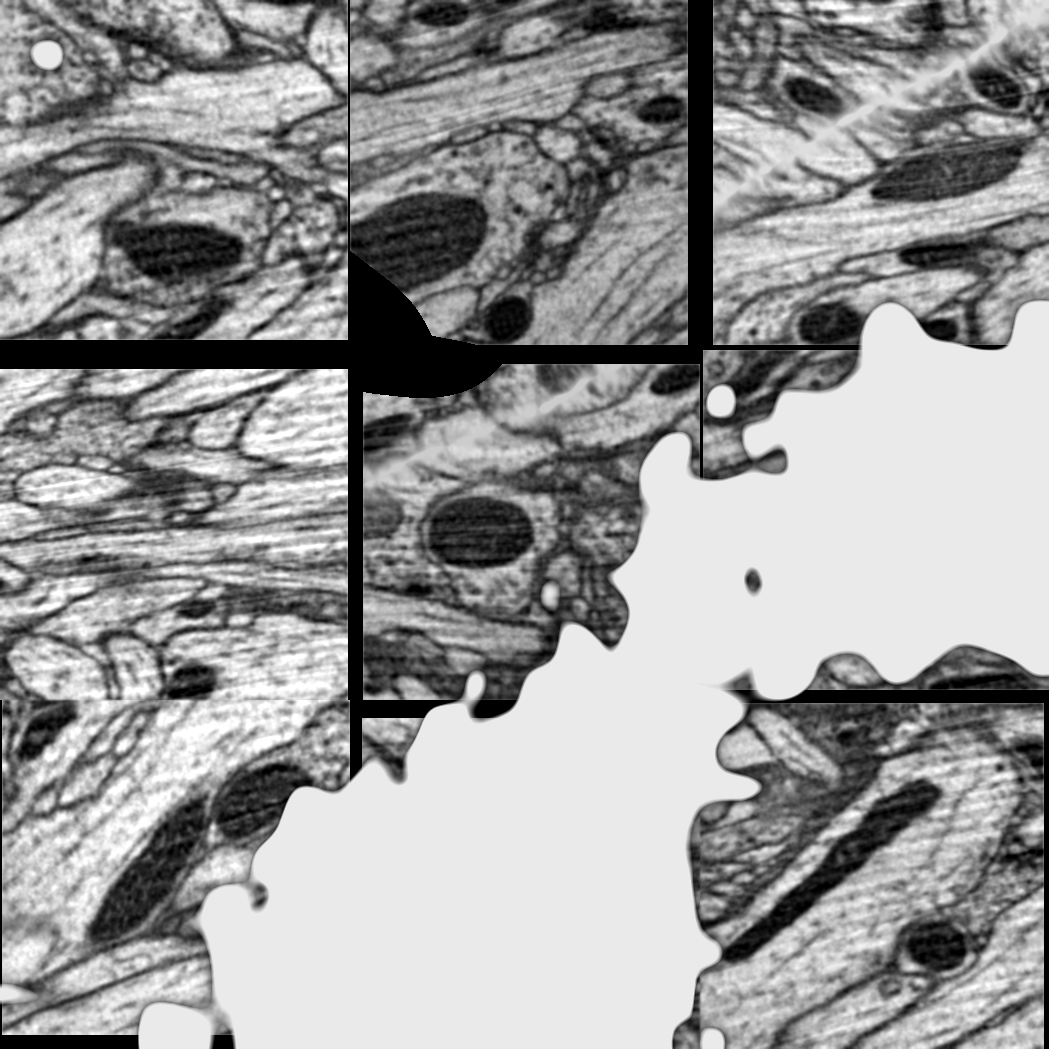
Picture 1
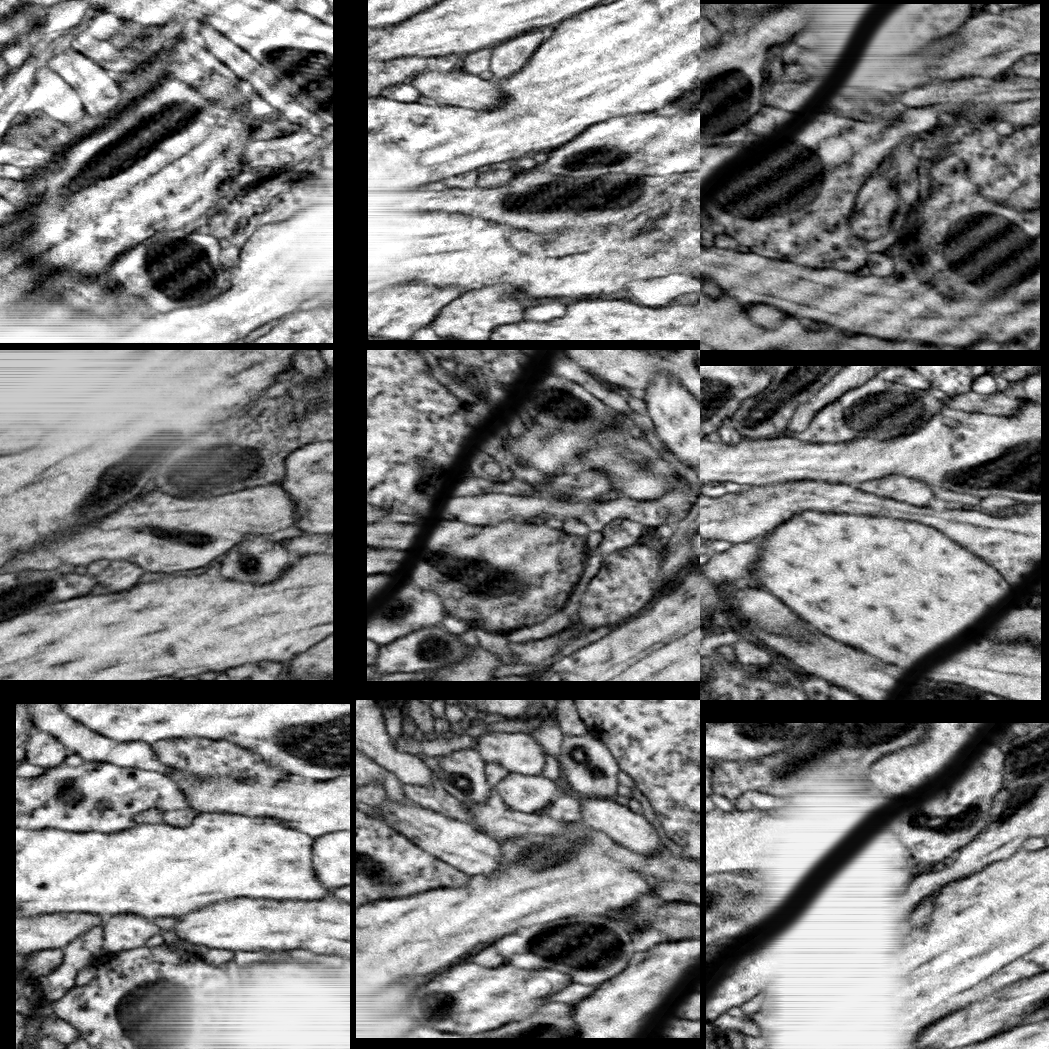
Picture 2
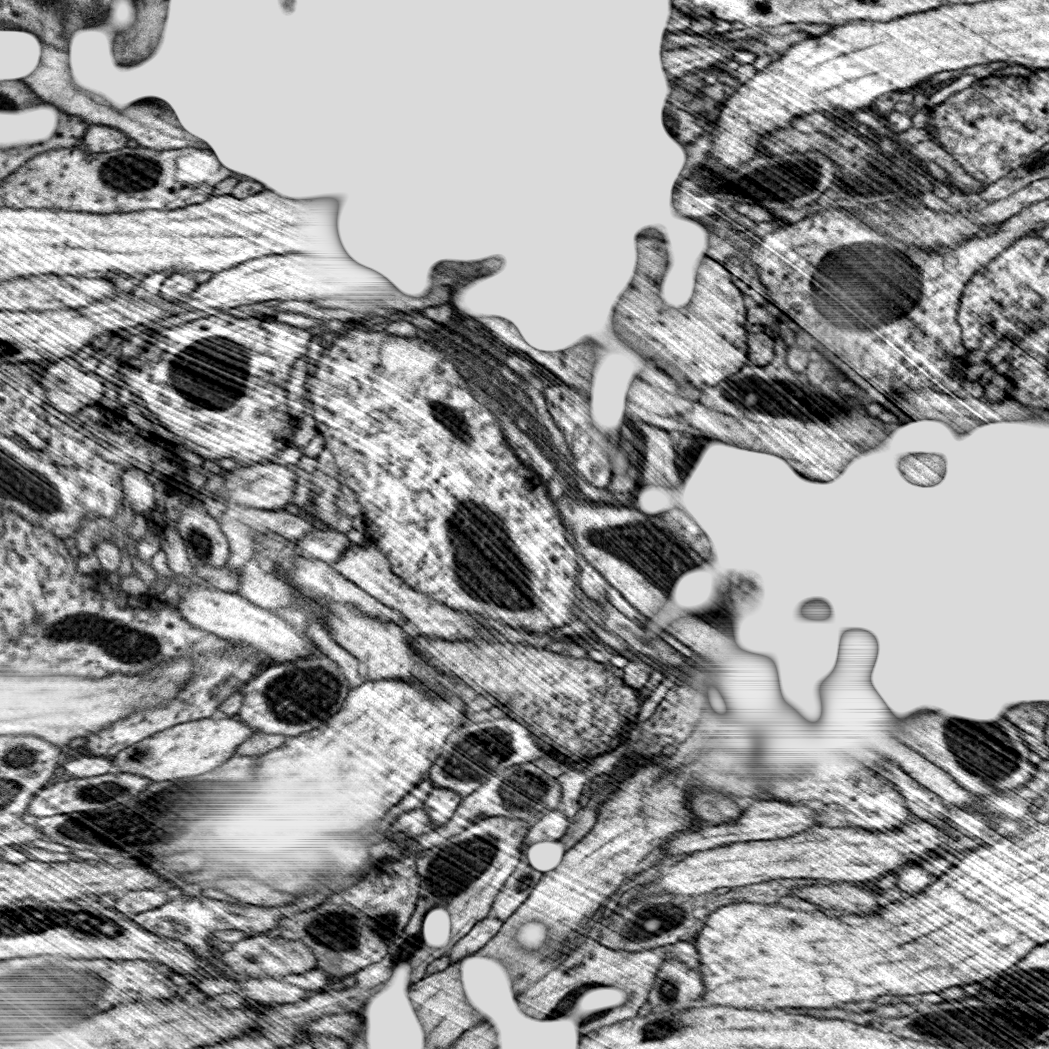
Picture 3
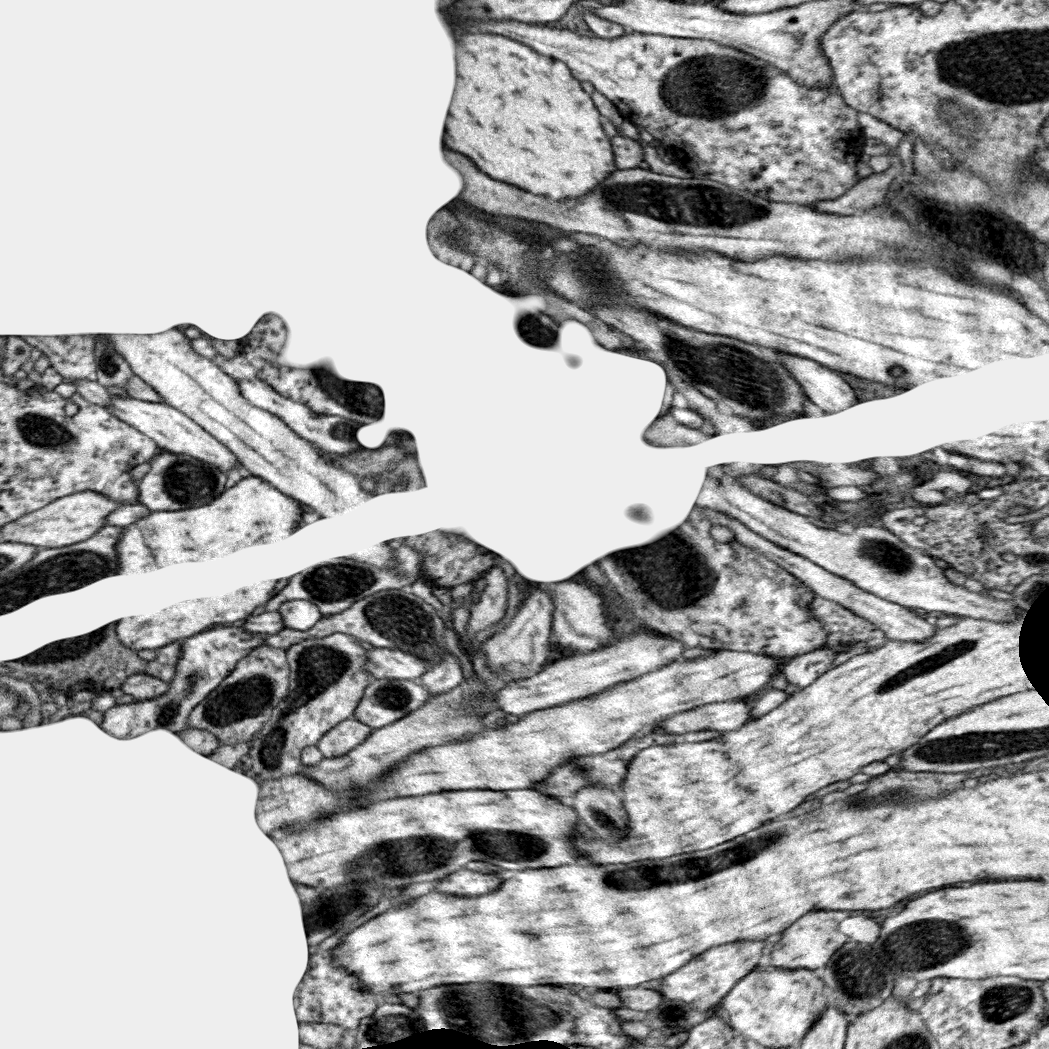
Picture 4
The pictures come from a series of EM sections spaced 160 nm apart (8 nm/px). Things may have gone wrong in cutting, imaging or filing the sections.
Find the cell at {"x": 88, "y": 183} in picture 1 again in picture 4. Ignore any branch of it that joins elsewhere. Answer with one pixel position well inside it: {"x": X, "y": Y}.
{"x": 170, "y": 558}

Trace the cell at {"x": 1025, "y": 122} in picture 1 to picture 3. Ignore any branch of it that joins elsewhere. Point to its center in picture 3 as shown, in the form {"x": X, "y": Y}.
{"x": 364, "y": 566}

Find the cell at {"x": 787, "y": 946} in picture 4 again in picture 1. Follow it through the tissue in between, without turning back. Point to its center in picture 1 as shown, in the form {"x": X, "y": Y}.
{"x": 206, "y": 611}

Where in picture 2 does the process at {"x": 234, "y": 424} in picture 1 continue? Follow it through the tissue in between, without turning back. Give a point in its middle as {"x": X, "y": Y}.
{"x": 509, "y": 59}

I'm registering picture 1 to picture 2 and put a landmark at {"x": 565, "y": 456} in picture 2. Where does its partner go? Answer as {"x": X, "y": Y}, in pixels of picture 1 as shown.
{"x": 236, "y": 118}

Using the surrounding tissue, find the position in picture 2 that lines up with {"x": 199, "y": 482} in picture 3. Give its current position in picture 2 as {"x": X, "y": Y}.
{"x": 476, "y": 746}

